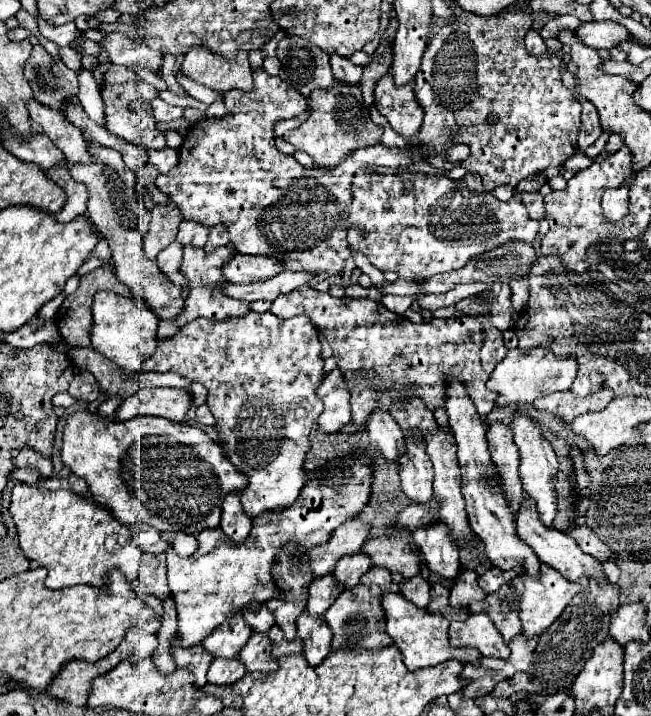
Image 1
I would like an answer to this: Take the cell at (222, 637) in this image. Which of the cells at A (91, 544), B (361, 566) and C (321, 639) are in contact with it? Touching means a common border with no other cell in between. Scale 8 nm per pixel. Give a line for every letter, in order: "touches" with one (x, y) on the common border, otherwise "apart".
A: apart
B: apart
C: apart

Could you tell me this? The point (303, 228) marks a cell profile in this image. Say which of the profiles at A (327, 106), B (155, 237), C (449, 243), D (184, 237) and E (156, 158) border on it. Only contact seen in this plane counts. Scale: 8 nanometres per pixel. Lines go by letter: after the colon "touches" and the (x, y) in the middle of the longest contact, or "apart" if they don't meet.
A: touches (331, 168)
B: touches (178, 209)
C: touches (349, 208)
D: touches (196, 222)
E: touches (173, 166)

